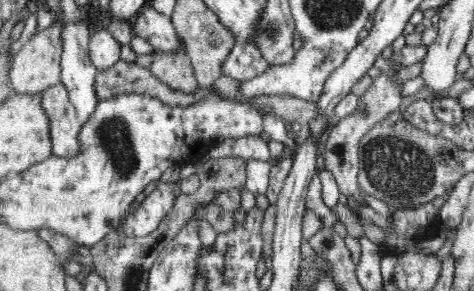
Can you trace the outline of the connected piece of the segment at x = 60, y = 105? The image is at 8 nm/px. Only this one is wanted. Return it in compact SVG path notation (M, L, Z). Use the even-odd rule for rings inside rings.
M61 82L42 93L41 106L49 116L52 155L59 158L76 157L79 153L77 137L83 121L70 103L68 92Z

